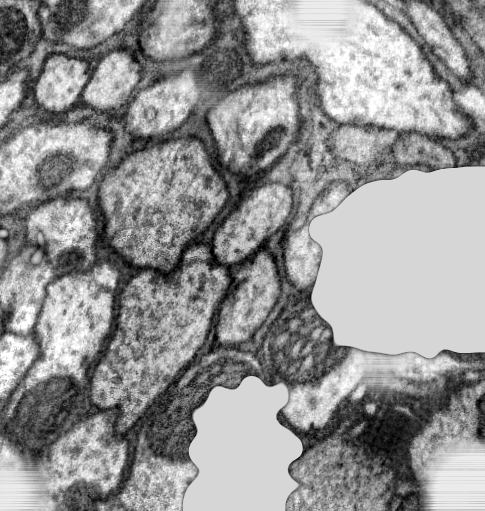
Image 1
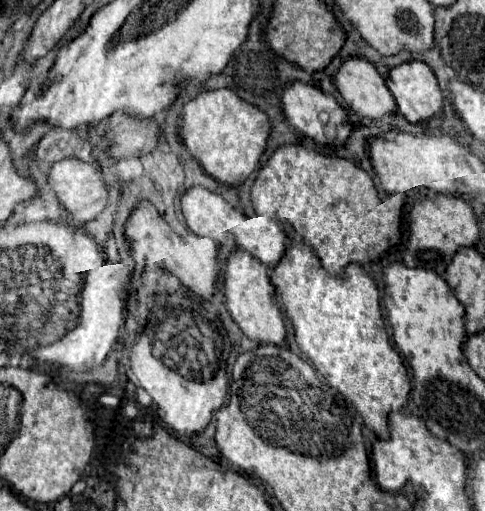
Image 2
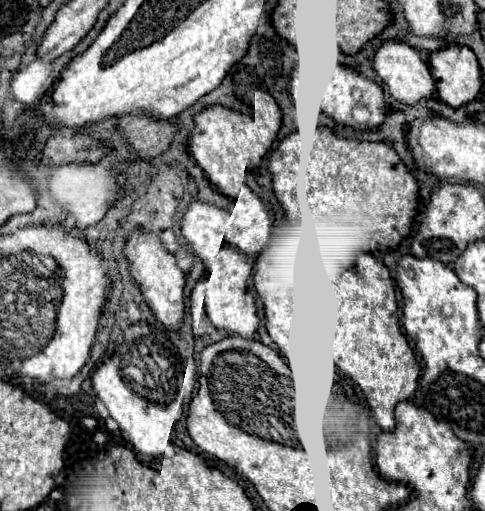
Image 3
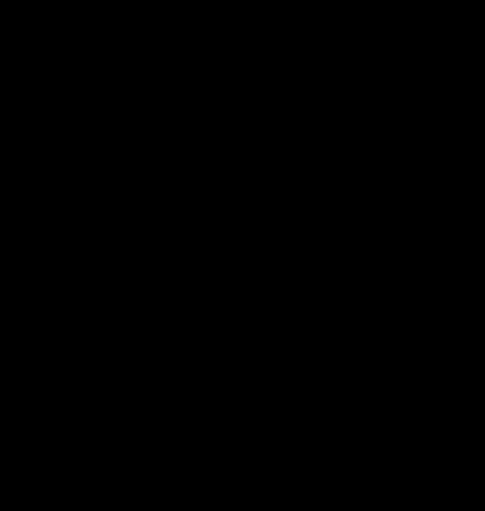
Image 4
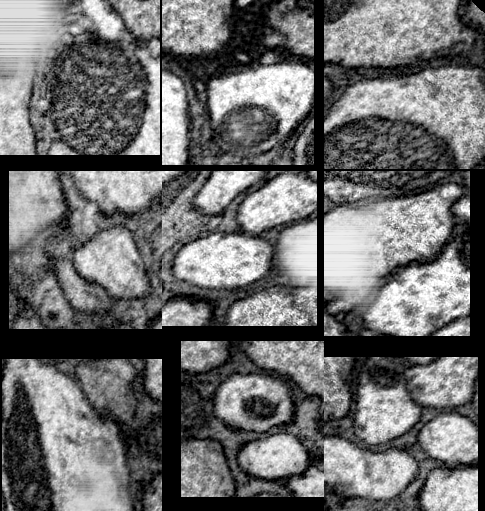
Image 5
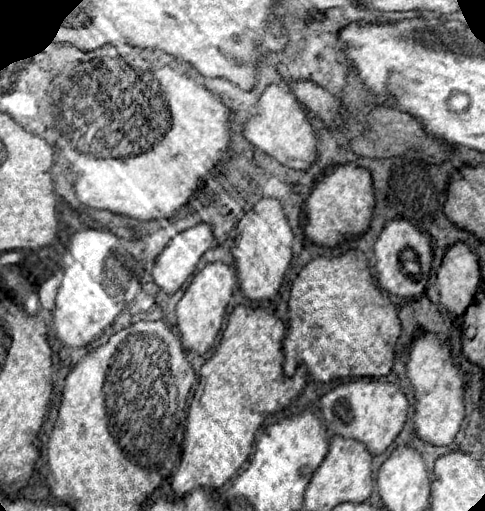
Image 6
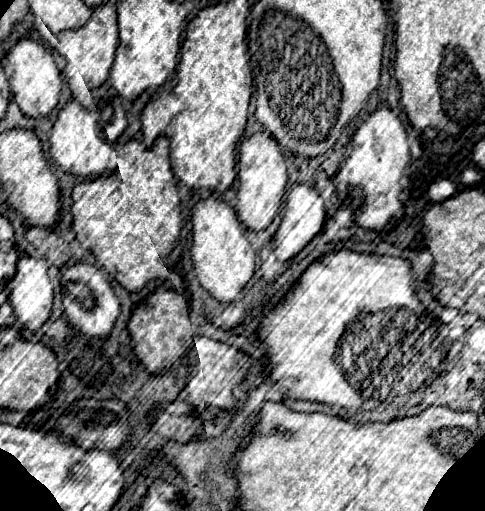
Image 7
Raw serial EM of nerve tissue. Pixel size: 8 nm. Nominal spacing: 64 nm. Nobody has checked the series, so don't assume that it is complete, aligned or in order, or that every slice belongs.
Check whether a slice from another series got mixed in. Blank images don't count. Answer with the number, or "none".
none

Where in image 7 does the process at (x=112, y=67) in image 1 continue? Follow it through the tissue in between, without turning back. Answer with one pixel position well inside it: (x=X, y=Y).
(x=31, y=293)

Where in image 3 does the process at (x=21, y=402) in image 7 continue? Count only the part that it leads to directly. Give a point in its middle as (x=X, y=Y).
(x=347, y=11)

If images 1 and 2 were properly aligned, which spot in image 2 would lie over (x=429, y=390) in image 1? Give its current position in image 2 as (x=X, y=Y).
(x=67, y=386)

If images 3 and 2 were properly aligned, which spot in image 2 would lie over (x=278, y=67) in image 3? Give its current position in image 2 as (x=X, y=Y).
(x=277, y=86)

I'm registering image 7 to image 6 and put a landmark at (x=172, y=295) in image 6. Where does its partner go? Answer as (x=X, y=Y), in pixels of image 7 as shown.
(x=297, y=189)

